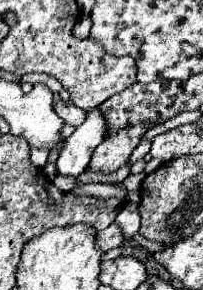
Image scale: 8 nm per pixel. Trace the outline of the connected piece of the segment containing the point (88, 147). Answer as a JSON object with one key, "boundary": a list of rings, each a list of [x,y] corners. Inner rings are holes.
{"boundary":[[[90,109],[86,121],[66,139],[66,147],[64,151],[60,151],[60,157],[56,161],[56,171],[68,177],[84,173],[88,167],[88,159],[92,157],[92,151],[104,141],[104,135],[104,117],[100,115],[100,111]]]}

